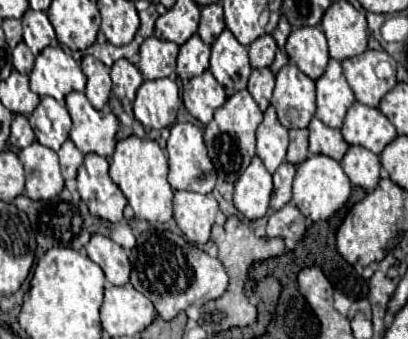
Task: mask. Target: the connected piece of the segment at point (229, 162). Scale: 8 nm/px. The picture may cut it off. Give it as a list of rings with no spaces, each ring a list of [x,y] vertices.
[[[239,90],[227,98],[227,102],[215,110],[215,118],[205,126],[205,146],[215,168],[227,182],[235,182],[255,156],[255,130],[263,120],[263,112],[247,90]]]

